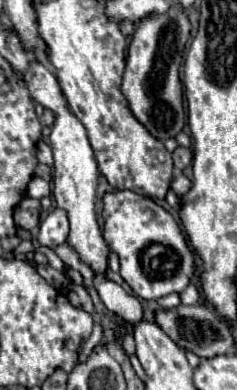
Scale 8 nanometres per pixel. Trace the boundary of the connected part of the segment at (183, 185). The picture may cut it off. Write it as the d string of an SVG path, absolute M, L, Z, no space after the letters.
M177 173L175 179L173 179L173 183L171 183L171 189L173 189L177 195L185 195L185 193L189 191L189 187L191 187L191 181L189 181L183 173Z

